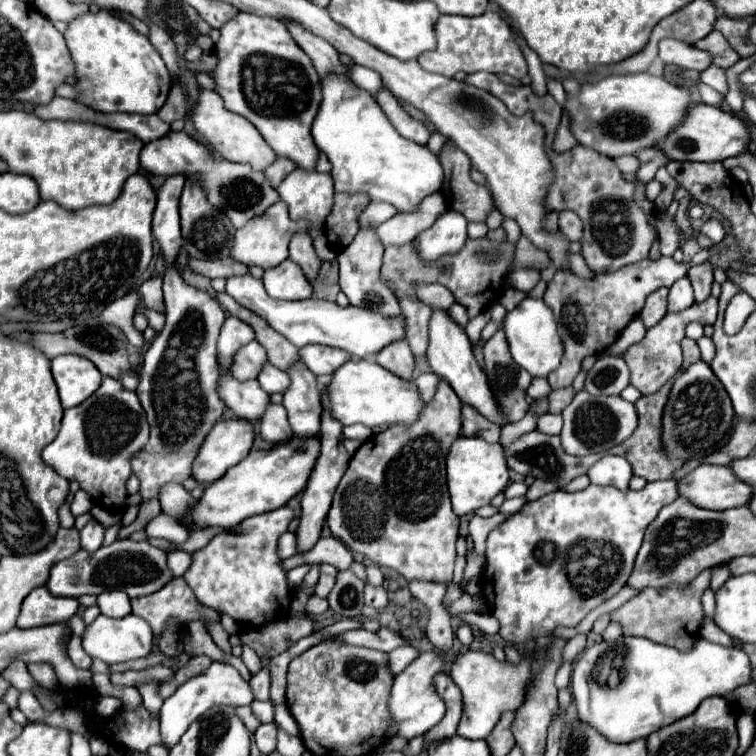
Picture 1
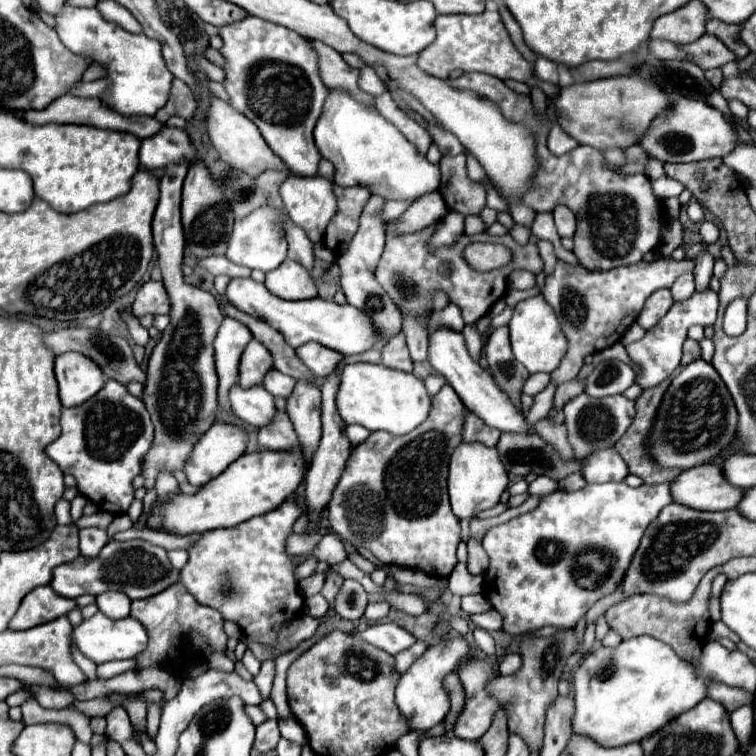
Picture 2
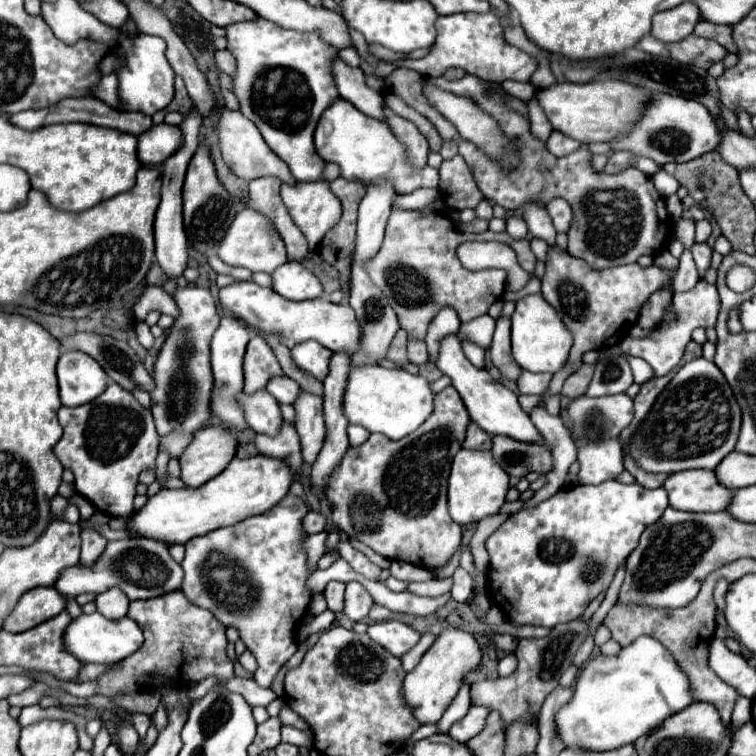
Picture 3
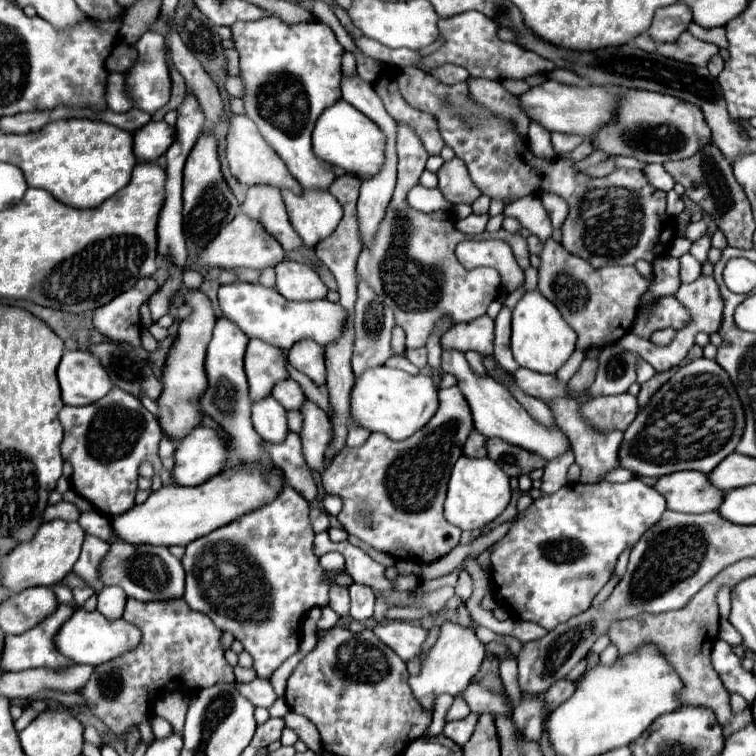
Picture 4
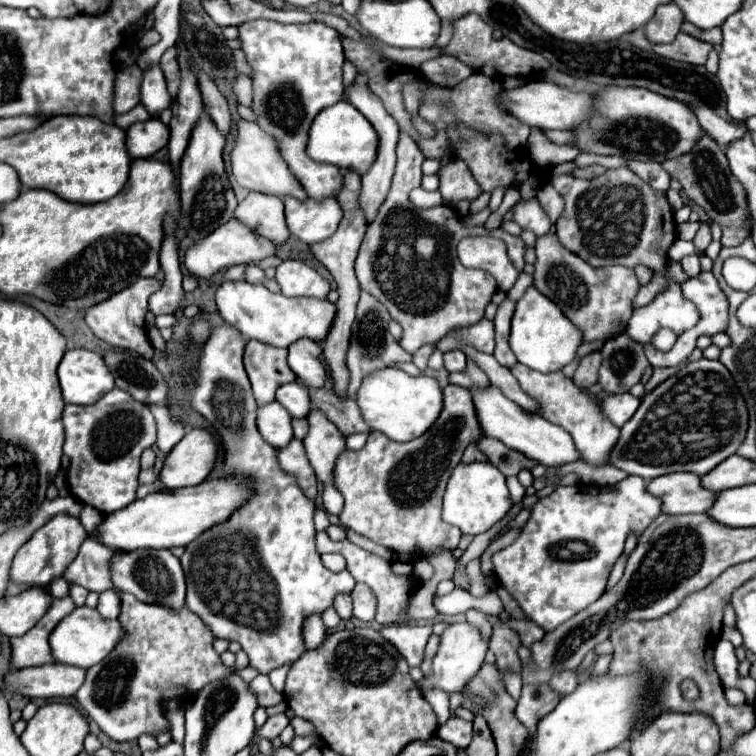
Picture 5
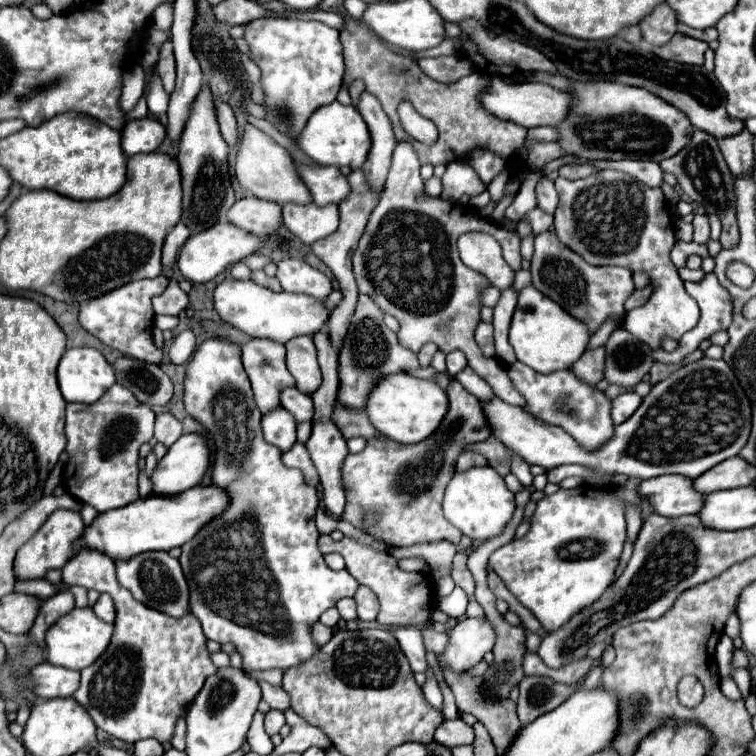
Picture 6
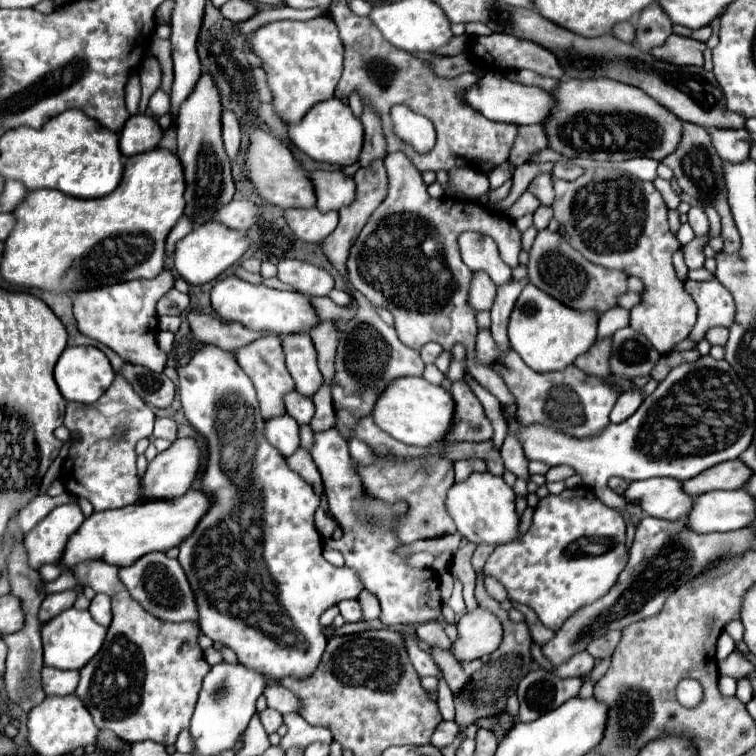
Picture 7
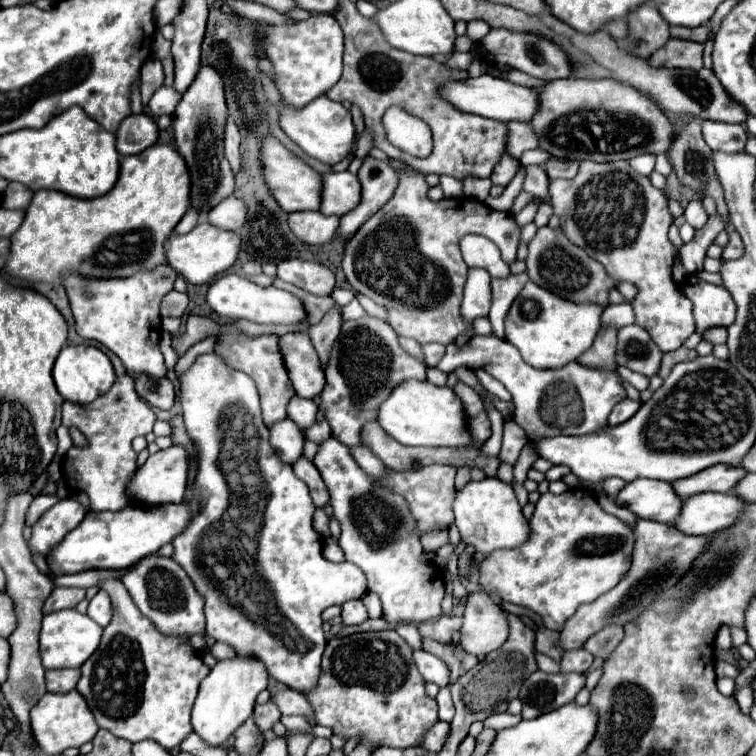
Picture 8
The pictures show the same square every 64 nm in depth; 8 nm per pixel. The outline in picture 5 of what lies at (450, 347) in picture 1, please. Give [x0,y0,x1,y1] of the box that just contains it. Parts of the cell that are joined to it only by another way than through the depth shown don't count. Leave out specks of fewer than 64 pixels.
[444,350,580,466]

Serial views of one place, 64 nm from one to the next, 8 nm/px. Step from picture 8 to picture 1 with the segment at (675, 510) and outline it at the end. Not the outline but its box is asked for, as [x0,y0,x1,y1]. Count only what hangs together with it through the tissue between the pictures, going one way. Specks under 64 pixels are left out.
[678,466,752,510]

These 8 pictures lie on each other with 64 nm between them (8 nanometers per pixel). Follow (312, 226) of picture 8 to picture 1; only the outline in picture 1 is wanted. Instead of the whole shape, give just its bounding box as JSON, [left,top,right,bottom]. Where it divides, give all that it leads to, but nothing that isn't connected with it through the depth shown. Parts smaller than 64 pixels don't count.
[278,168,334,238]

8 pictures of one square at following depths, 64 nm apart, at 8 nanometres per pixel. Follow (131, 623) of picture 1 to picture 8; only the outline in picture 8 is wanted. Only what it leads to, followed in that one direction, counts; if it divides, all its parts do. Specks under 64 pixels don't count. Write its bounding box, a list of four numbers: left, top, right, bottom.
[40,610,102,668]

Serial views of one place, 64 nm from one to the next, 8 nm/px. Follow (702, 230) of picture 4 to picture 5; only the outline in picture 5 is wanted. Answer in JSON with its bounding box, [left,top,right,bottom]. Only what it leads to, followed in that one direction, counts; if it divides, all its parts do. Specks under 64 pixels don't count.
[678,222,700,240]

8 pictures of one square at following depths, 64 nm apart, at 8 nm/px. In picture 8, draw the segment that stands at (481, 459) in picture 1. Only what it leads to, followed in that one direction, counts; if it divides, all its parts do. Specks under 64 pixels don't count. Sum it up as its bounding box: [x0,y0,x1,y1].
[452,476,530,554]

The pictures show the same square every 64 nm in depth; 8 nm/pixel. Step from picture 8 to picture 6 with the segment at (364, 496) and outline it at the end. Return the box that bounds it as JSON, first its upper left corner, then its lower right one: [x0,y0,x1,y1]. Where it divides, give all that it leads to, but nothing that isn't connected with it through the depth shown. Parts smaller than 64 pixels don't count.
[306,422,434,626]

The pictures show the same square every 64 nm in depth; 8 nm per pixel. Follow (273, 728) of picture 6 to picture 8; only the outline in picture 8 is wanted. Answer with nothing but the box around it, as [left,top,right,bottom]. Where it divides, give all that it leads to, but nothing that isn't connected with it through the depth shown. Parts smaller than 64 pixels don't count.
[254,702,280,730]

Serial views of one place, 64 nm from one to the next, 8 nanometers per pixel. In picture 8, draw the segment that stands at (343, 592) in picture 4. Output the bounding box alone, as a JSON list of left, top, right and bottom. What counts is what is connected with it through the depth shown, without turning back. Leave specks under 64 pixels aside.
[340,600,368,624]

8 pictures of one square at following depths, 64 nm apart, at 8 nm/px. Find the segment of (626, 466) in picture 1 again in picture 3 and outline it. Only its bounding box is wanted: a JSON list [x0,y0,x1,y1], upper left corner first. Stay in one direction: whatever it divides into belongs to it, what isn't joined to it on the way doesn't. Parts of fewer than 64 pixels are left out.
[578,438,624,484]

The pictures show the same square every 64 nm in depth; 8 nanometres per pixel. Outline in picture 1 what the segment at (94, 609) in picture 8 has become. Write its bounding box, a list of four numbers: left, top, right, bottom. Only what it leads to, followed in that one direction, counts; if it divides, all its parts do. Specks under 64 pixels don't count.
[98,590,130,618]

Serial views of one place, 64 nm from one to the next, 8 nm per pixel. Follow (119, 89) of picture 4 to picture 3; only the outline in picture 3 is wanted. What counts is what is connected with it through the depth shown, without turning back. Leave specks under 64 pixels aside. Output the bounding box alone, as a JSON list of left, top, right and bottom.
[92,74,118,106]

